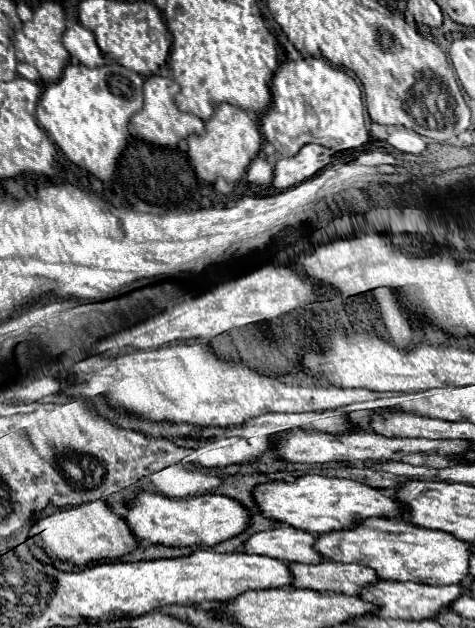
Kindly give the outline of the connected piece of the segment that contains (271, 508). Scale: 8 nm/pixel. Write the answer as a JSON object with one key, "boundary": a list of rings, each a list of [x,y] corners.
{"boundary":[[[304,474],[294,482],[274,480],[266,484],[256,484],[252,496],[264,518],[290,524],[310,534],[326,534],[340,528],[352,528],[358,520],[372,516],[396,518],[402,512],[402,506],[396,502],[396,498],[384,490],[376,490],[354,480],[328,478],[318,474]]]}

